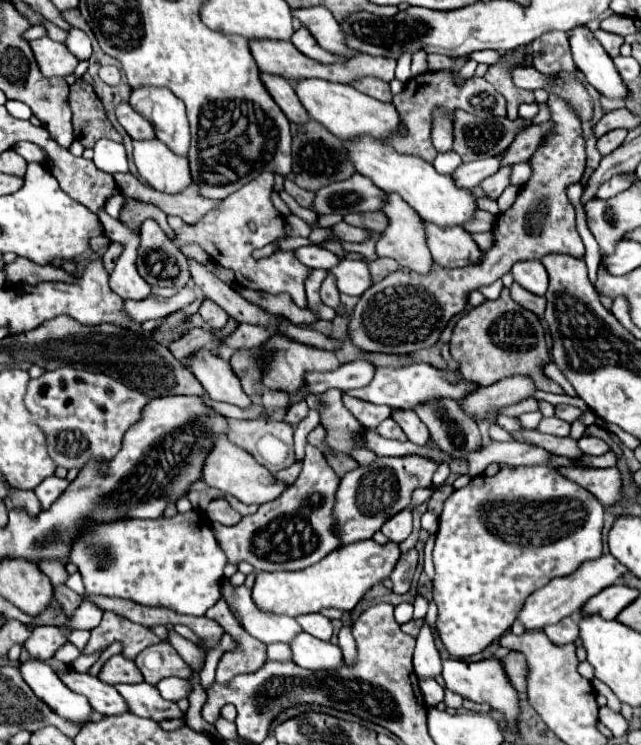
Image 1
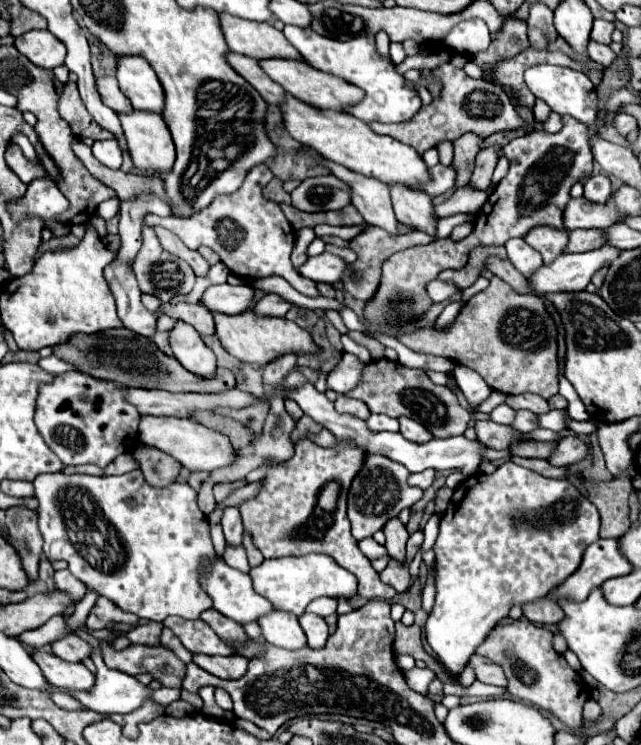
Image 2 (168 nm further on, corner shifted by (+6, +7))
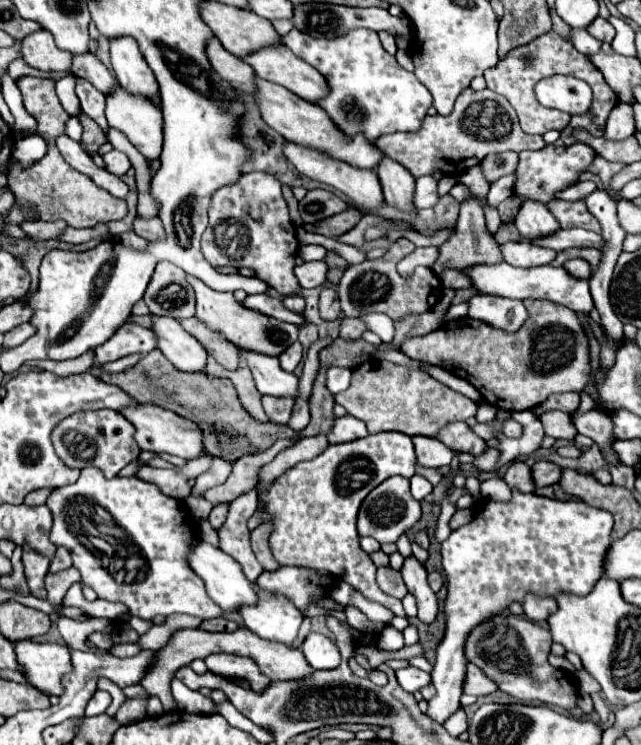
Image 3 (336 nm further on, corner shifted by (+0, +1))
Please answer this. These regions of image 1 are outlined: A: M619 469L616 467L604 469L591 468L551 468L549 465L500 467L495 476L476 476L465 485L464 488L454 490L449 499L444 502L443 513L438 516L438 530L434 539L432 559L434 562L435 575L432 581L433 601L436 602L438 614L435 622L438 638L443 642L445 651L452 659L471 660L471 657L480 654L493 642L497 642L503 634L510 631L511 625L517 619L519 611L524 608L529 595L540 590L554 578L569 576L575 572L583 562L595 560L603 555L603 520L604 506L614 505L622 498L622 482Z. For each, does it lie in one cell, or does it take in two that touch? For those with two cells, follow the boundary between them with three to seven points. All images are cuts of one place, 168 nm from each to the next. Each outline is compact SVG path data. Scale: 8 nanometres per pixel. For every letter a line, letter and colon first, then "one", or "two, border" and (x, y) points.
A: two, border (557, 469), (563, 476), (570, 478), (586, 489), (602, 505)

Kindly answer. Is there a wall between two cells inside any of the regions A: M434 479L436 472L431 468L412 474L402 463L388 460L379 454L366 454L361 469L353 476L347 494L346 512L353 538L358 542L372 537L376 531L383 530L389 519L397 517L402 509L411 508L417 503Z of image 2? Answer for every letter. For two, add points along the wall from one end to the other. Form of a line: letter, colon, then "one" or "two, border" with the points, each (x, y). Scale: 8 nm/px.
A: two, border (412, 474), (407, 481), (411, 485), (418, 486), (423, 490)

